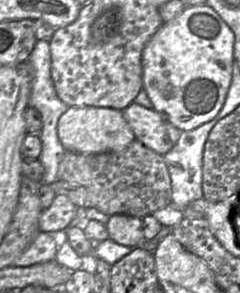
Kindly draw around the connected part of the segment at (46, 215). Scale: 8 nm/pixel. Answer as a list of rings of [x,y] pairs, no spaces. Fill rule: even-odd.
[[[56,195],[50,207],[39,218],[42,232],[65,231],[77,214],[78,207],[65,195]]]

